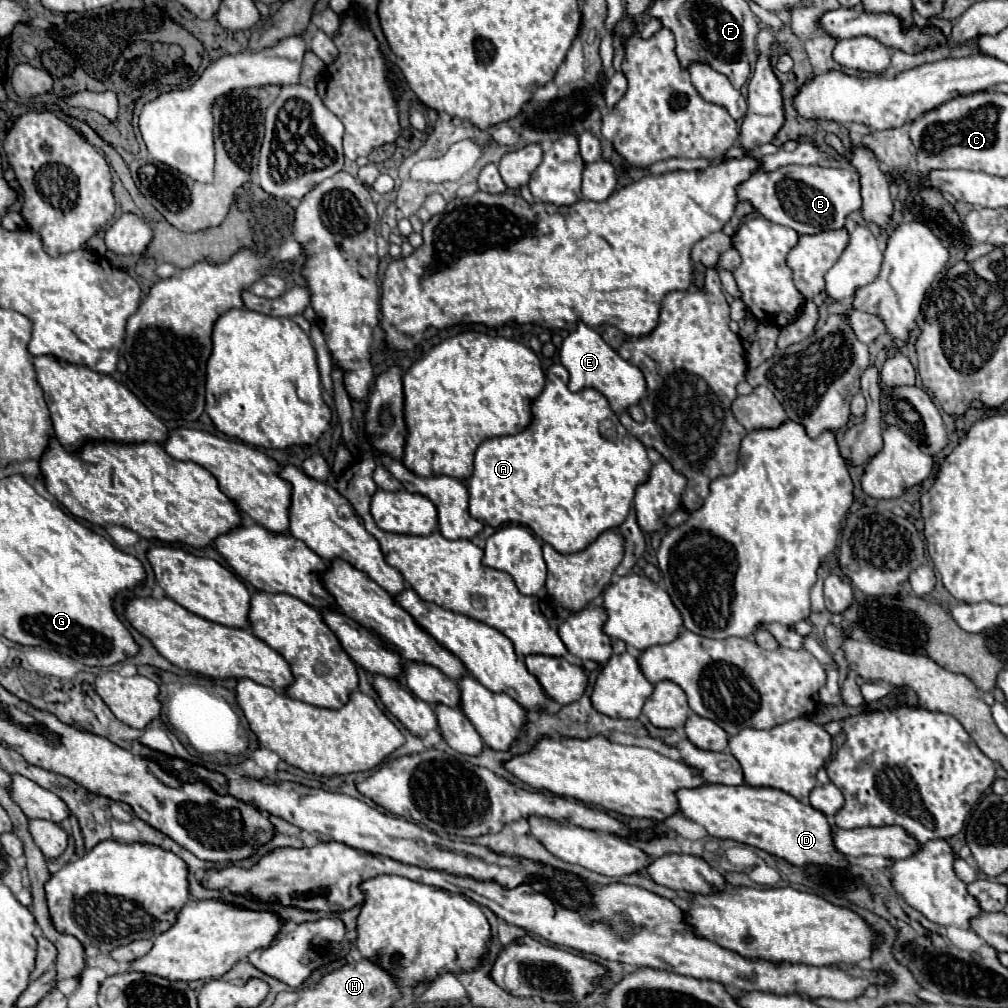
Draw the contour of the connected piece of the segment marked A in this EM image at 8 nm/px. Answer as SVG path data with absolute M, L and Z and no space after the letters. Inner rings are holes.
M553 364L547 370L543 392L531 400L531 424L515 436L485 440L475 452L473 474L469 478L469 514L475 520L487 522L493 528L503 524L527 526L561 554L579 552L601 532L621 526L631 508L637 484L645 482L651 470L645 446L621 426L617 414L609 408L607 398L593 388L571 392L567 382L569 372L565 366ZM603 420L613 420L617 428L615 440L605 440L599 434L599 424Z

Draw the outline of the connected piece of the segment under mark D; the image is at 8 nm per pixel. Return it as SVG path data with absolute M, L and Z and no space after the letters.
M707 784L701 788L683 788L677 792L681 814L701 824L709 836L729 838L773 856L783 858L793 866L817 864L839 870L849 870L849 860L835 848L833 830L827 816L811 804L803 804L783 790L743 786Z

